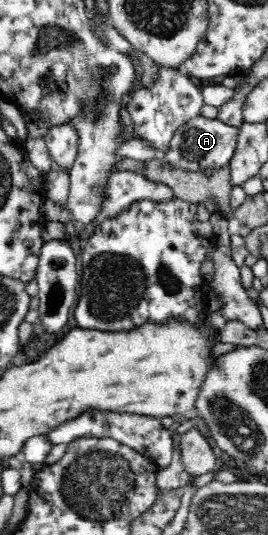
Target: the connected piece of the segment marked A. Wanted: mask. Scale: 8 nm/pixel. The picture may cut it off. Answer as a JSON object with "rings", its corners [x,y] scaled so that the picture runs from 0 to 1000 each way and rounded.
{"rings":[[[746,217],[739,222],[709,224],[690,230],[649,252],[638,262],[634,280],[616,288],[616,301],[701,318],[746,318],[746,310],[787,310],[806,307],[828,312],[873,292],[892,247],[899,239],[836,232],[821,224],[784,224]]]}

